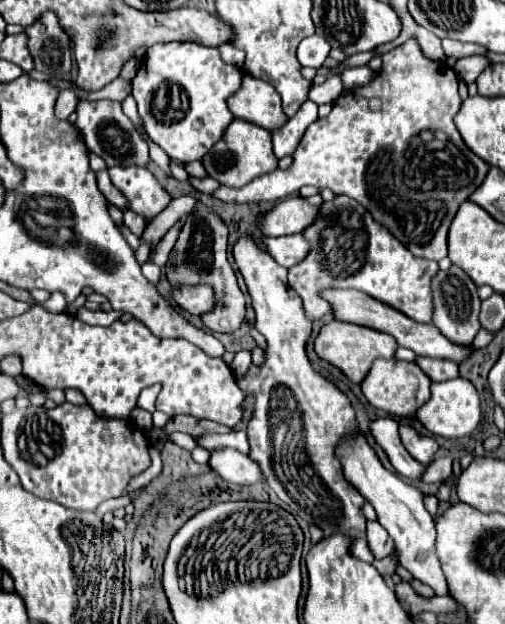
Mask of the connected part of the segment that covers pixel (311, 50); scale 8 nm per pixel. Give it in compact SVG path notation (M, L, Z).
M317 34L301 40L301 44L297 48L297 58L303 66L321 68L323 62L327 60L327 56L329 56L329 42Z

